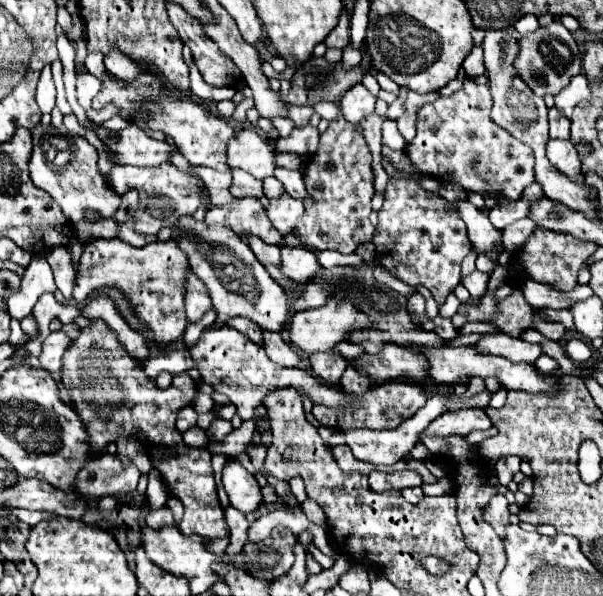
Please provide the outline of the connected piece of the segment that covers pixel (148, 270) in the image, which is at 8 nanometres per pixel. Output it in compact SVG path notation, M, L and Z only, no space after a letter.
M112 238L112 240L92 240L76 268L72 296L78 304L98 292L102 284L112 284L114 288L122 286L126 298L136 306L138 318L144 322L144 328L152 336L154 344L160 348L176 344L186 332L188 318L184 316L184 272L188 270L188 260L180 254L176 240L152 242L142 248L132 248L130 244Z

